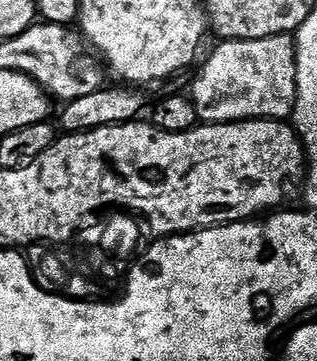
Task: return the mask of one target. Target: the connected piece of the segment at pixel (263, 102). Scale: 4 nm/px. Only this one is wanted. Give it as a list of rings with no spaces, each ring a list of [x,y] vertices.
[[[291,35],[271,36],[257,40],[225,40],[208,56],[192,84],[190,98],[194,102],[197,121],[206,124],[238,124],[241,120],[287,121],[296,108],[296,42]]]

